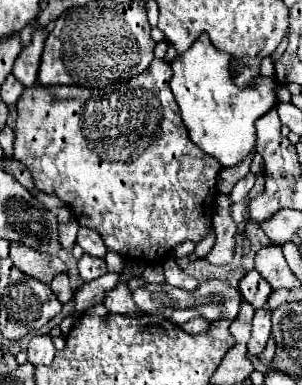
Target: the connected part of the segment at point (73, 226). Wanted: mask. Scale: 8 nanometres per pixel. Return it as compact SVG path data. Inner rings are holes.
M78 222L60 224L60 244L62 244L62 248L72 250L72 246L76 244L76 232L78 232Z

